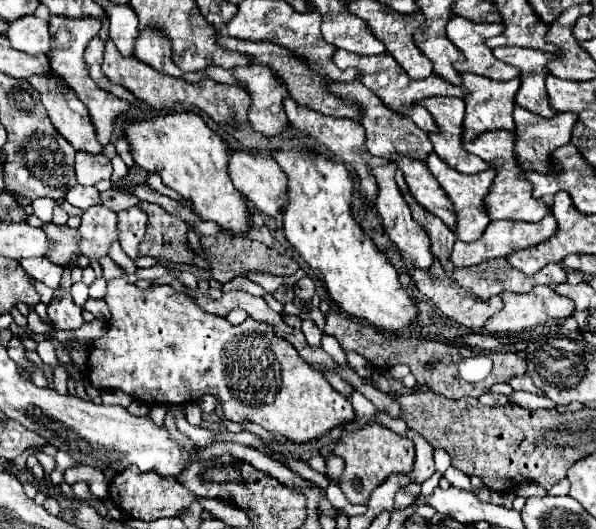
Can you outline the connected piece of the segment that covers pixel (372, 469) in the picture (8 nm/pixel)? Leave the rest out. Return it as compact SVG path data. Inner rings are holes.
M367 423L355 429L343 429L343 435L337 447L333 449L333 453L345 459L345 471L341 475L341 489L351 503L365 503L369 493L377 485L381 485L391 473L405 473L405 465L413 465L413 459L415 459L413 441L405 439L403 435L379 423ZM355 477L361 479L361 489L353 487Z

